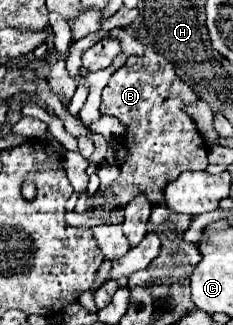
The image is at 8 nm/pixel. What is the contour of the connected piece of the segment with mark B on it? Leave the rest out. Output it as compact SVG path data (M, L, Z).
M147 48L143 56L131 56L123 68L119 68L115 74L111 74L111 80L103 90L103 100L101 100L99 110L101 110L101 114L115 116L125 126L123 144L127 148L127 154L125 154L125 162L119 166L119 170L121 170L119 178L109 186L109 192L113 196L103 194L103 200L95 200L95 196L93 196L93 198L89 198L89 206L99 208L99 206L113 202L119 208L119 206L127 206L137 194L143 194L153 206L165 206L163 190L169 182L177 180L177 176L185 170L205 170L209 164L207 162L207 146L205 146L193 118L189 118L183 112L183 106L197 102L197 100L199 100L197 94L185 82L181 82L177 78L171 62L167 62L153 48Z

